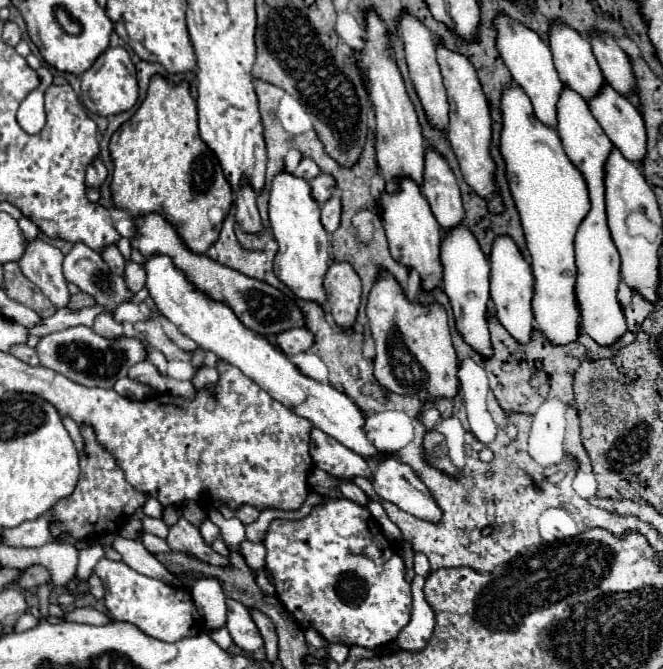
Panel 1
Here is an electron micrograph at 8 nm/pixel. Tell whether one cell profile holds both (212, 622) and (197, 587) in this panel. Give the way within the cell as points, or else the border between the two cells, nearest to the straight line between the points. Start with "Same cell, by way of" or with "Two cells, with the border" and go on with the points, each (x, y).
Same cell, by way of (212, 602)

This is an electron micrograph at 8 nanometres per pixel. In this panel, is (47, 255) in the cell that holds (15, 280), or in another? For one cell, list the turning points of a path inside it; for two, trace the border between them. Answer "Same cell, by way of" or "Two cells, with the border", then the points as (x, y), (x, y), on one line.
Two cells, with the border (19, 263), (20, 270), (22, 270), (24, 276), (36, 284), (42, 291), (42, 294), (47, 296), (50, 302), (52, 302), (53, 307), (57, 309)

